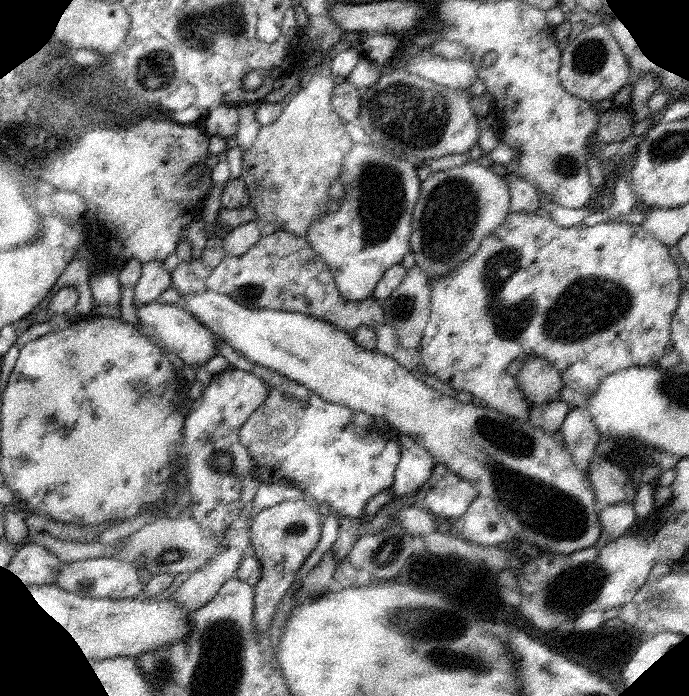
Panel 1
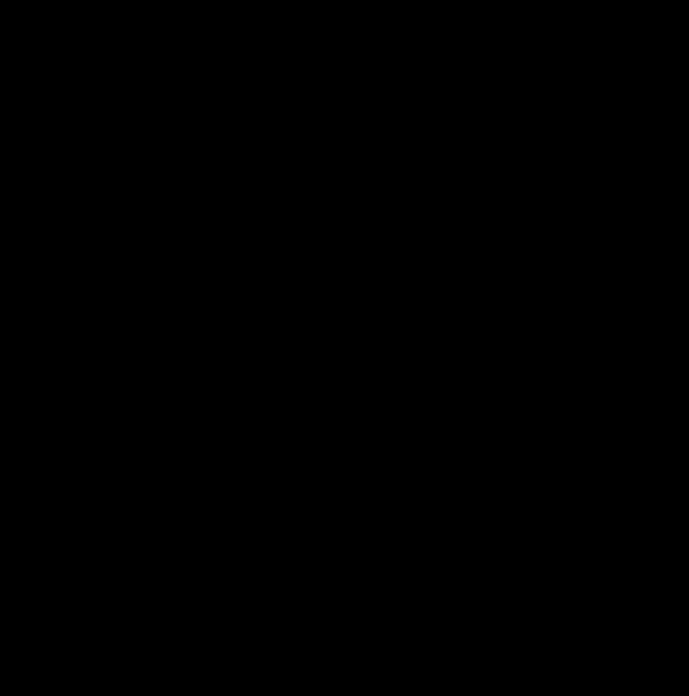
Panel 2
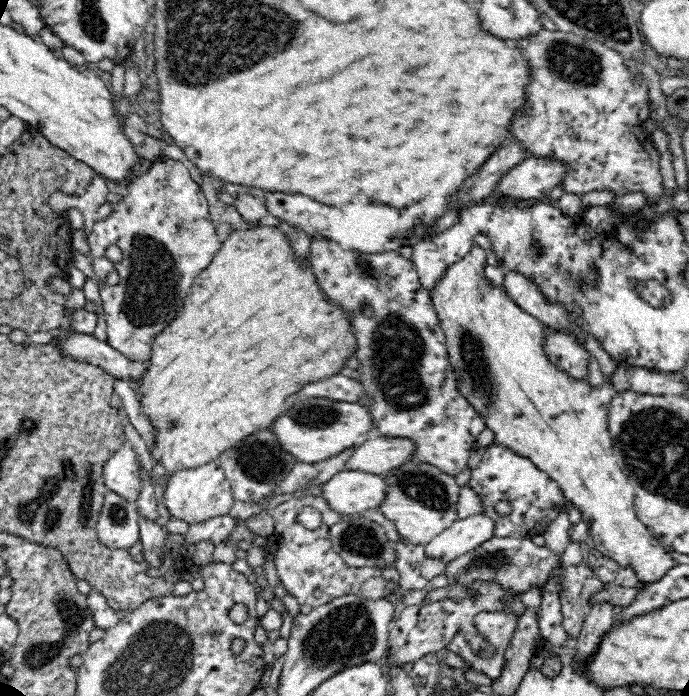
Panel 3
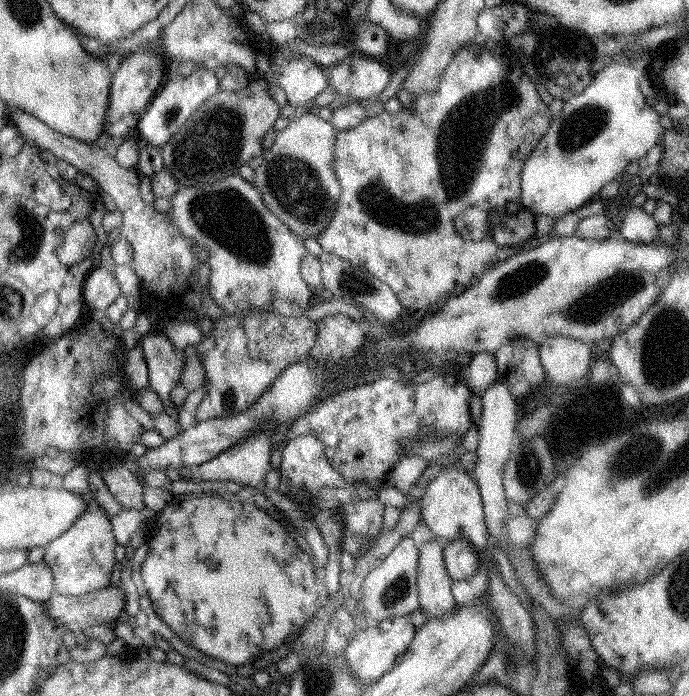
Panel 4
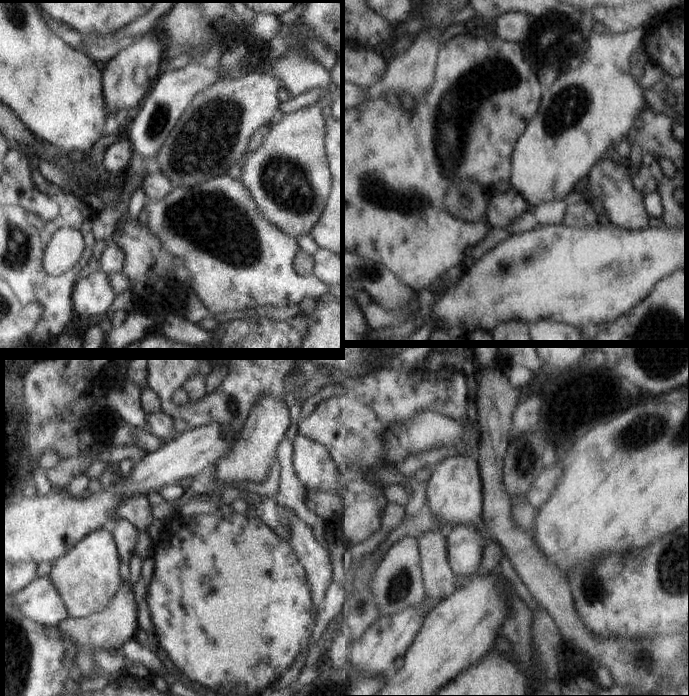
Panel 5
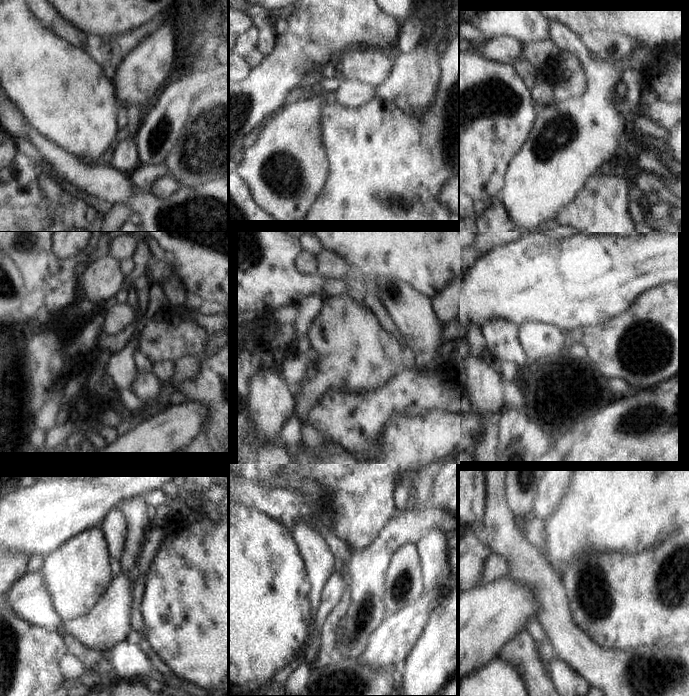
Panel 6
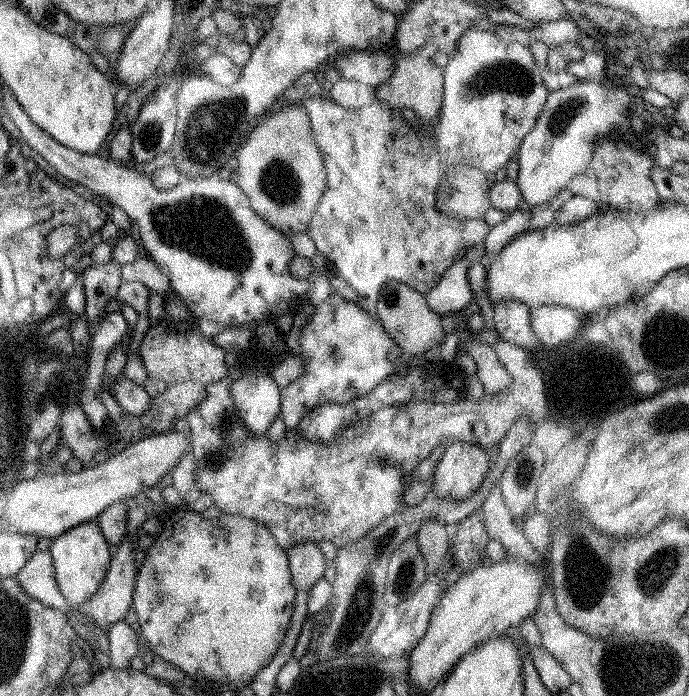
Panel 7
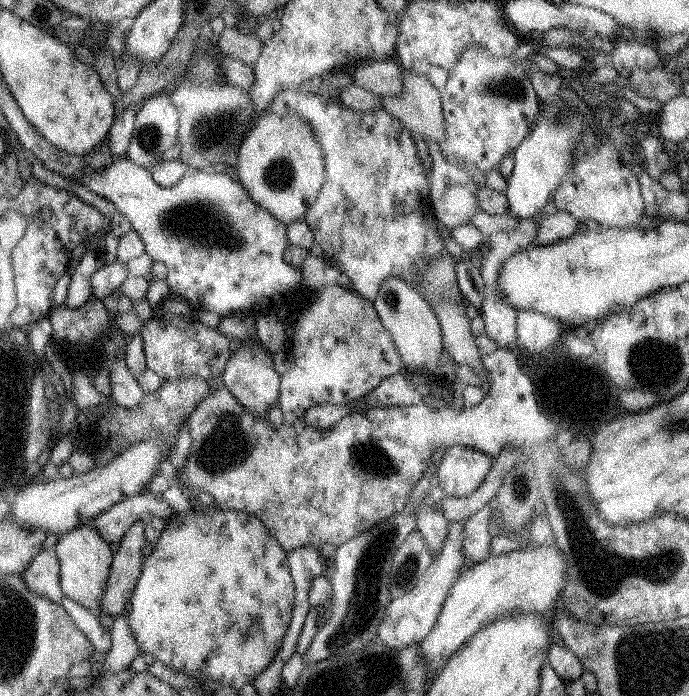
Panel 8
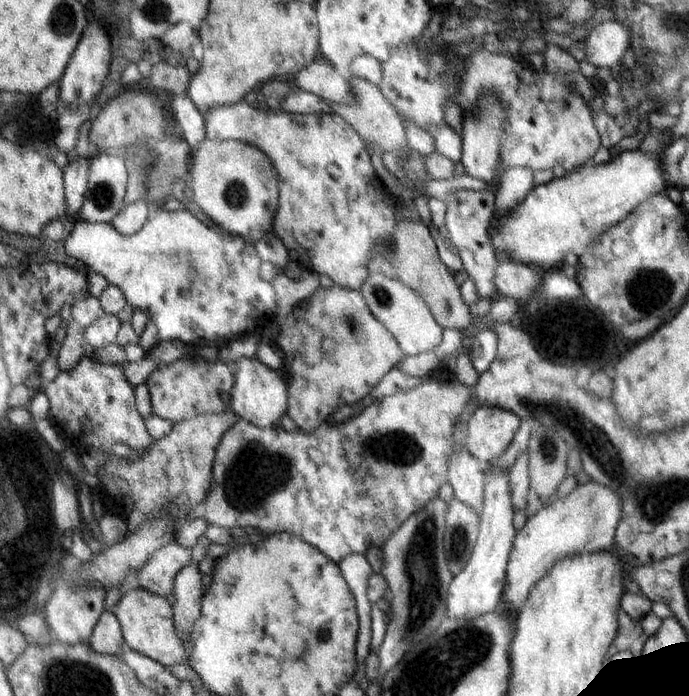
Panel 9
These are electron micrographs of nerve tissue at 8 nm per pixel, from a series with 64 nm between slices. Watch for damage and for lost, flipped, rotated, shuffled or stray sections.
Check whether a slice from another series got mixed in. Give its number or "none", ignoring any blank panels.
3

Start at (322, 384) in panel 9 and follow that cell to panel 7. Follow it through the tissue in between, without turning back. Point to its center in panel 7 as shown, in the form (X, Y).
(346, 359)

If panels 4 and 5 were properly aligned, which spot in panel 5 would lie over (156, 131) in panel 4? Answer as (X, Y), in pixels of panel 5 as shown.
(148, 133)

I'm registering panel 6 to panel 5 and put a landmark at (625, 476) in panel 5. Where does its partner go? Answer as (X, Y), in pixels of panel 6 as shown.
(623, 480)

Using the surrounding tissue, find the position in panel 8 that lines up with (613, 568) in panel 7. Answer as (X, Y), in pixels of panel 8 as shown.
(625, 562)

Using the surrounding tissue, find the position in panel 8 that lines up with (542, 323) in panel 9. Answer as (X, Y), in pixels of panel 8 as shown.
(542, 372)

